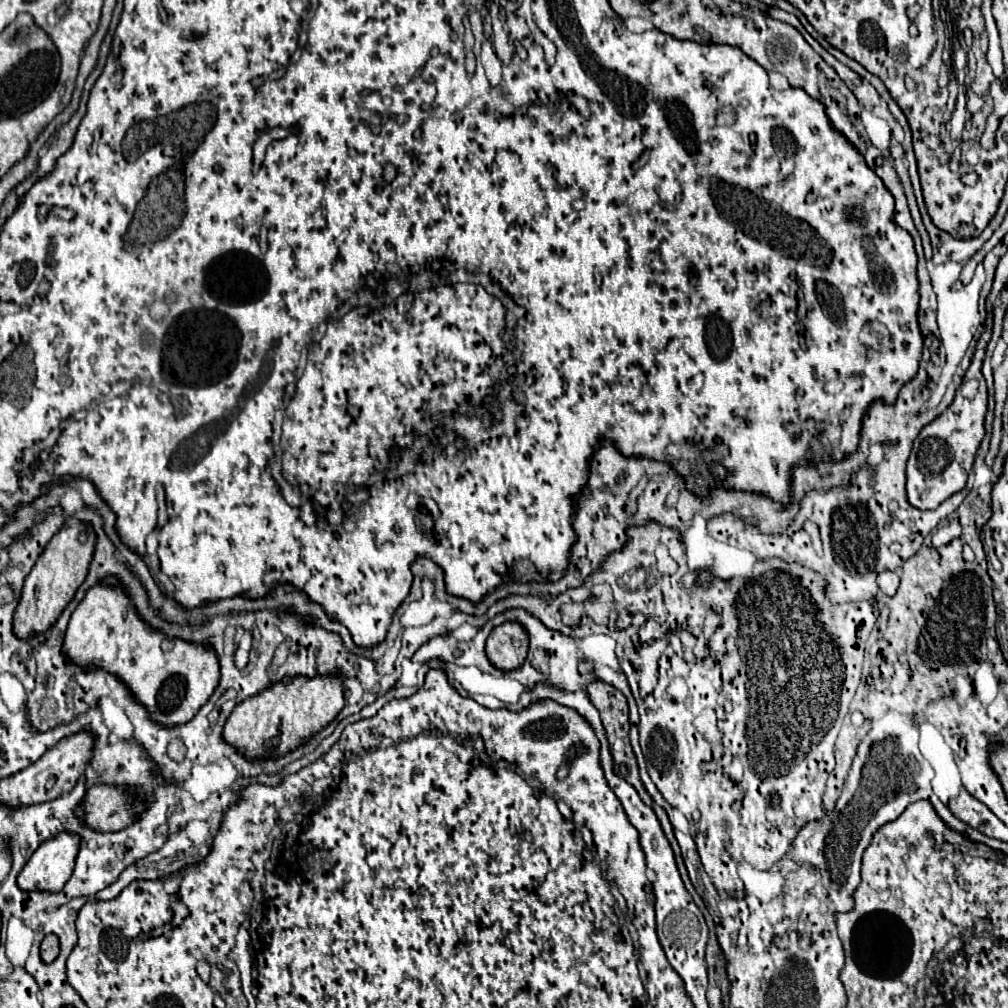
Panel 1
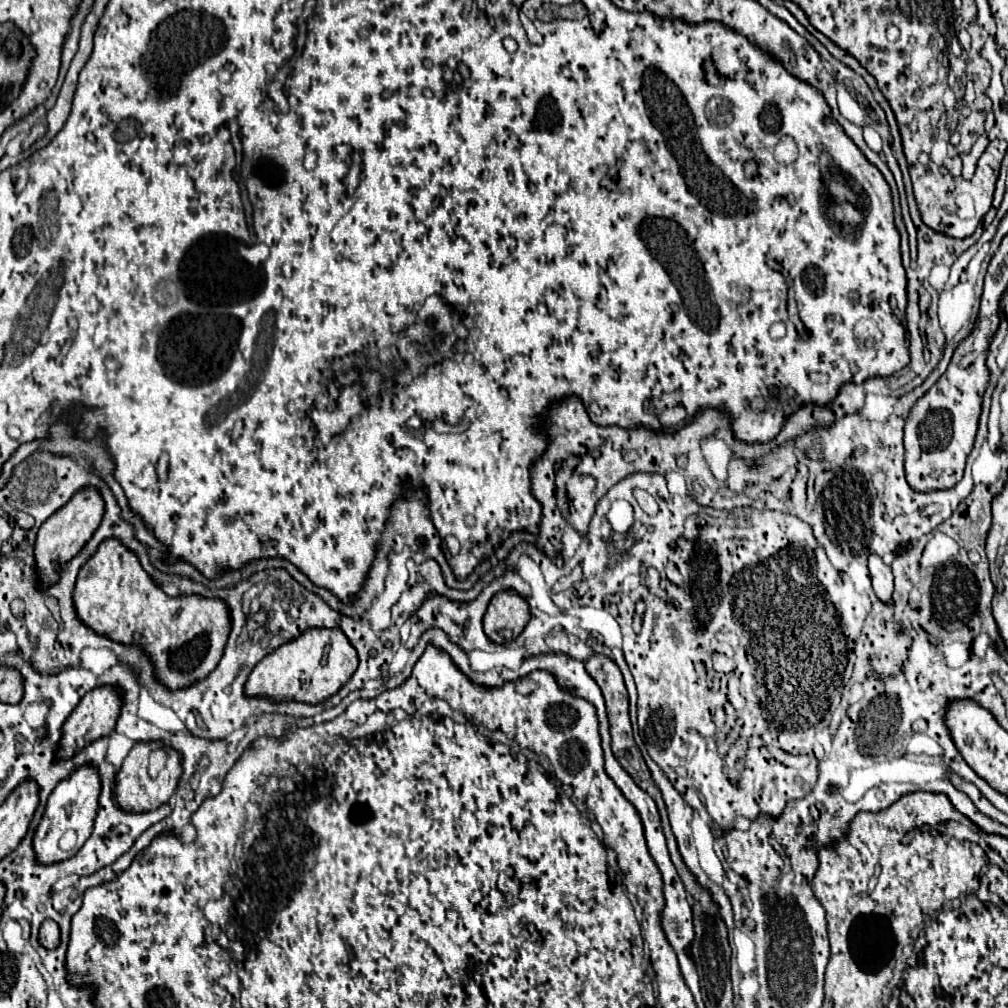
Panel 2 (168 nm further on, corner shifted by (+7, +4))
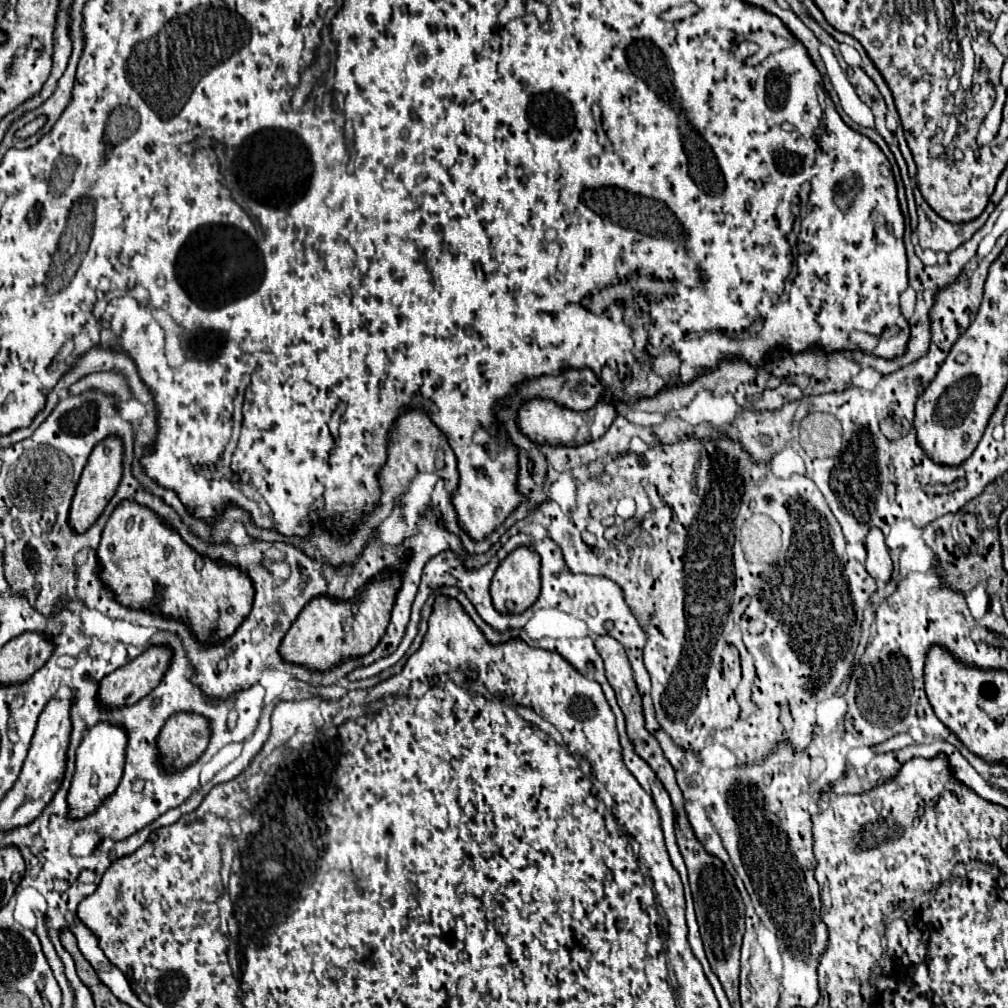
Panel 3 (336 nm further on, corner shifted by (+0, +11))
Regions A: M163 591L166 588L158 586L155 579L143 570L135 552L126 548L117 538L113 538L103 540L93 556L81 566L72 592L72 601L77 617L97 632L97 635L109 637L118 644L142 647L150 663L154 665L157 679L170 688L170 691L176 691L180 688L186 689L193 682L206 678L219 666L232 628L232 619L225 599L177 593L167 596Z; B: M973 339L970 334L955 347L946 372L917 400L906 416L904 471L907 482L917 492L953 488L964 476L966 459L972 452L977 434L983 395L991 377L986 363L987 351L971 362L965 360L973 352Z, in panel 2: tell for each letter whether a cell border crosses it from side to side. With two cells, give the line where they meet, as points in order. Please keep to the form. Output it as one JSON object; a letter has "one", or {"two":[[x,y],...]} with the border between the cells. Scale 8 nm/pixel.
{"A":"one","B":"one"}

